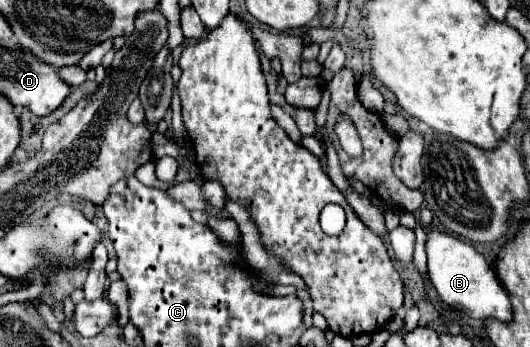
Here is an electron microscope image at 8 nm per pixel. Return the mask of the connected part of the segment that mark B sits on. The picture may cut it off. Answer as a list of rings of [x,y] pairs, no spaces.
[[[430,228],[426,232],[426,254],[428,254],[428,276],[434,284],[440,298],[456,308],[466,312],[470,318],[486,320],[486,318],[498,318],[502,322],[510,322],[512,308],[506,290],[502,288],[496,272],[490,268],[486,258],[466,240],[448,234],[444,230]]]

